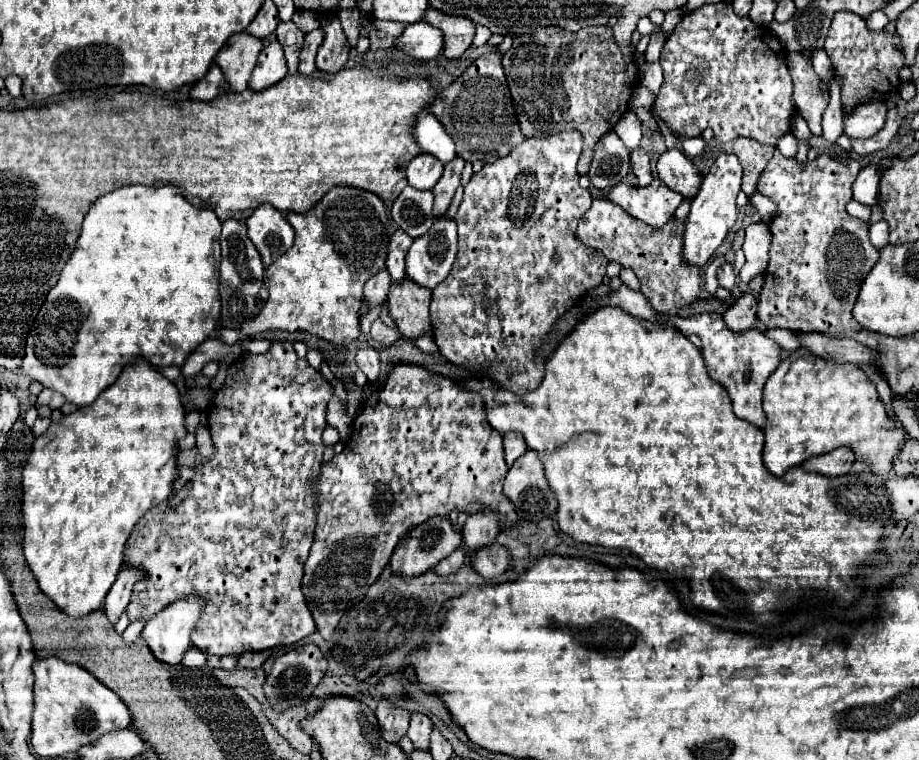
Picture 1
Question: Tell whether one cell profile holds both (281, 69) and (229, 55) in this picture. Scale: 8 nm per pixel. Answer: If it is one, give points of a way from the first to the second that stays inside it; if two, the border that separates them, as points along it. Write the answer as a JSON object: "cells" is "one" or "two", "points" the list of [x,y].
{"cells":"two","points":[[248,88],[253,69],[257,65],[259,55],[267,42]]}

